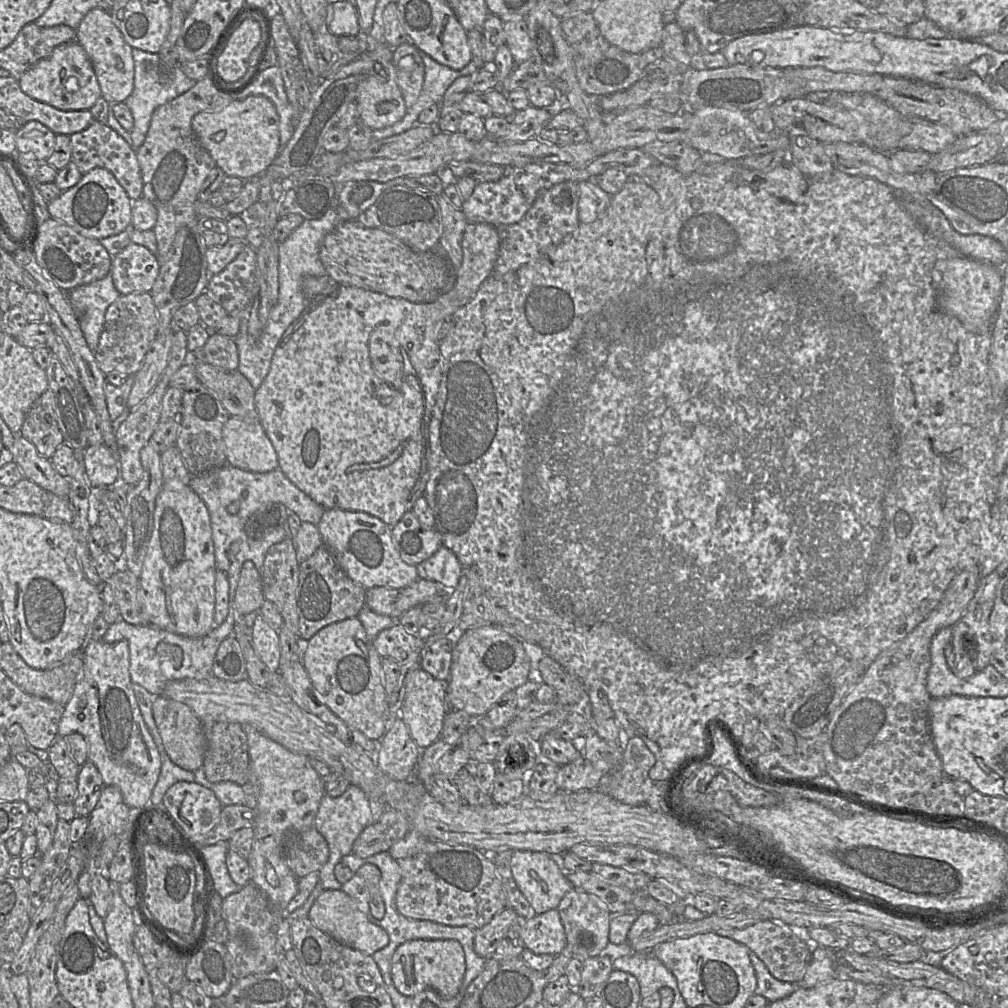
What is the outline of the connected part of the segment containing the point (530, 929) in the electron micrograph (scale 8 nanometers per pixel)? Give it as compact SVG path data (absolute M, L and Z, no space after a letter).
M551 909L523 921L520 939L525 949L535 954L560 954L567 940L558 910Z

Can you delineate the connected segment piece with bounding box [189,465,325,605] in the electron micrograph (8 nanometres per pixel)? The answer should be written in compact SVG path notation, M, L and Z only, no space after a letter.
M224 465L193 476L189 485L208 508L216 566L227 575L231 605L243 565L247 561L253 562L262 572L268 550L282 537L282 531L278 530L287 531L290 513L296 514L303 523L317 525L325 512L325 508L297 488L280 469L254 473Z

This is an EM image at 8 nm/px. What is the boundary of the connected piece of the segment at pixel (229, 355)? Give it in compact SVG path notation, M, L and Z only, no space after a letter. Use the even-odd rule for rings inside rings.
M211 333L201 349L187 354L187 361L200 361L225 370L236 370L239 364L238 347L233 337Z

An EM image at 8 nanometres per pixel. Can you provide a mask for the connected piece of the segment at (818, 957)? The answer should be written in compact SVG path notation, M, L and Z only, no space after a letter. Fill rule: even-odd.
M813 945L809 963L803 977L796 983L797 987L809 989L836 978L834 953L833 949Z

